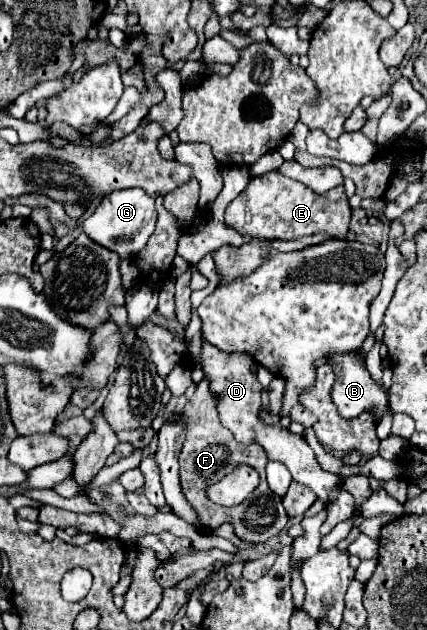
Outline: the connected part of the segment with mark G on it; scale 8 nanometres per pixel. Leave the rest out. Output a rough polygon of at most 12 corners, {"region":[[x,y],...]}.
{"region":[[106,194],[82,218],[84,234],[132,258],[154,232],[154,198]]}

